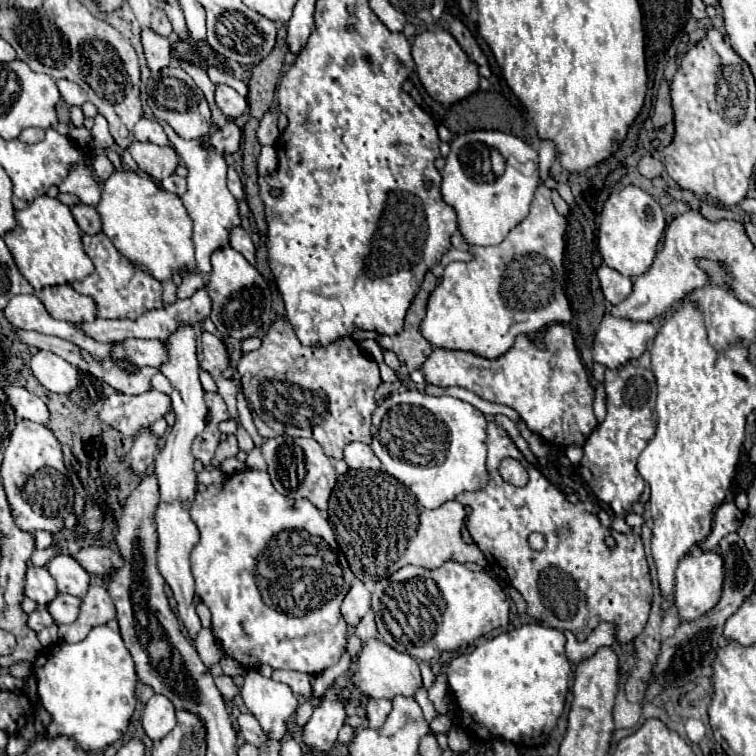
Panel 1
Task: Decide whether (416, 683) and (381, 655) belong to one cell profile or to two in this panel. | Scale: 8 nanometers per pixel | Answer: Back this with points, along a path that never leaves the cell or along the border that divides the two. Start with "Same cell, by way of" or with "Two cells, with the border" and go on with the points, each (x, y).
Same cell, by way of (394, 674)

